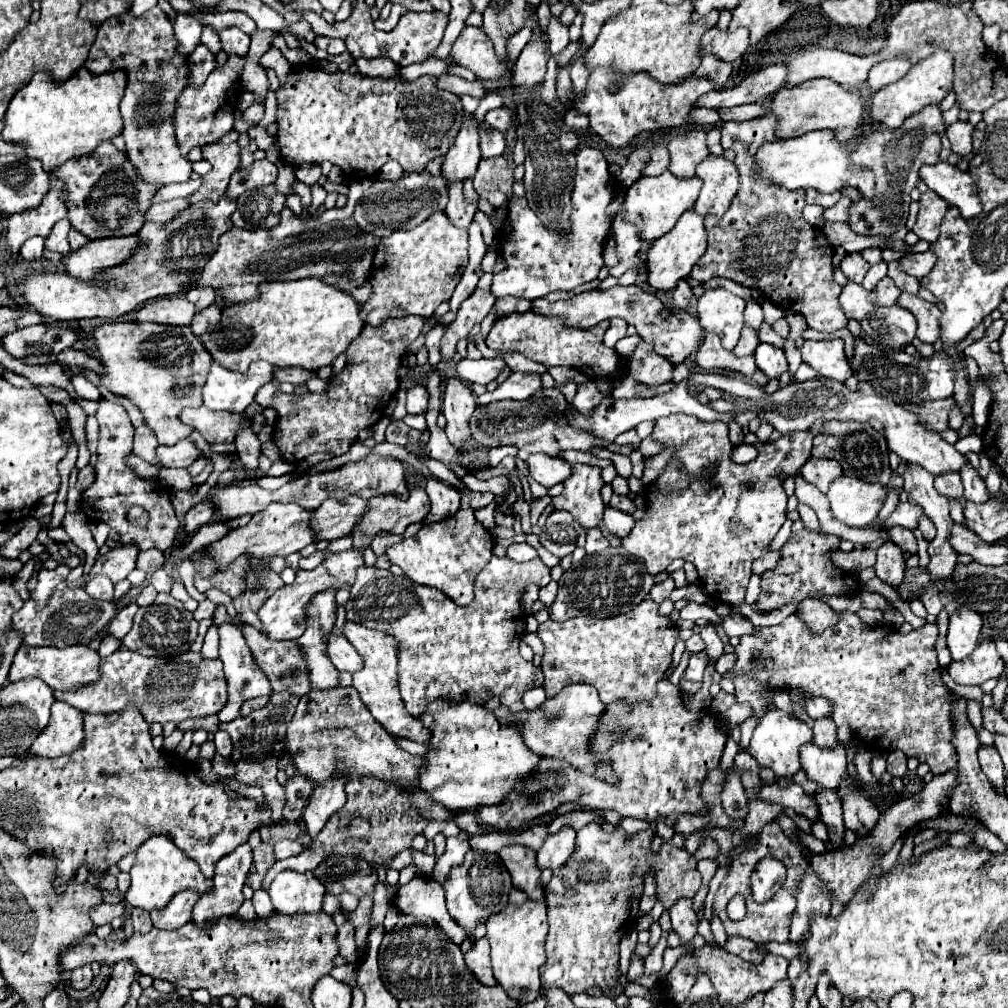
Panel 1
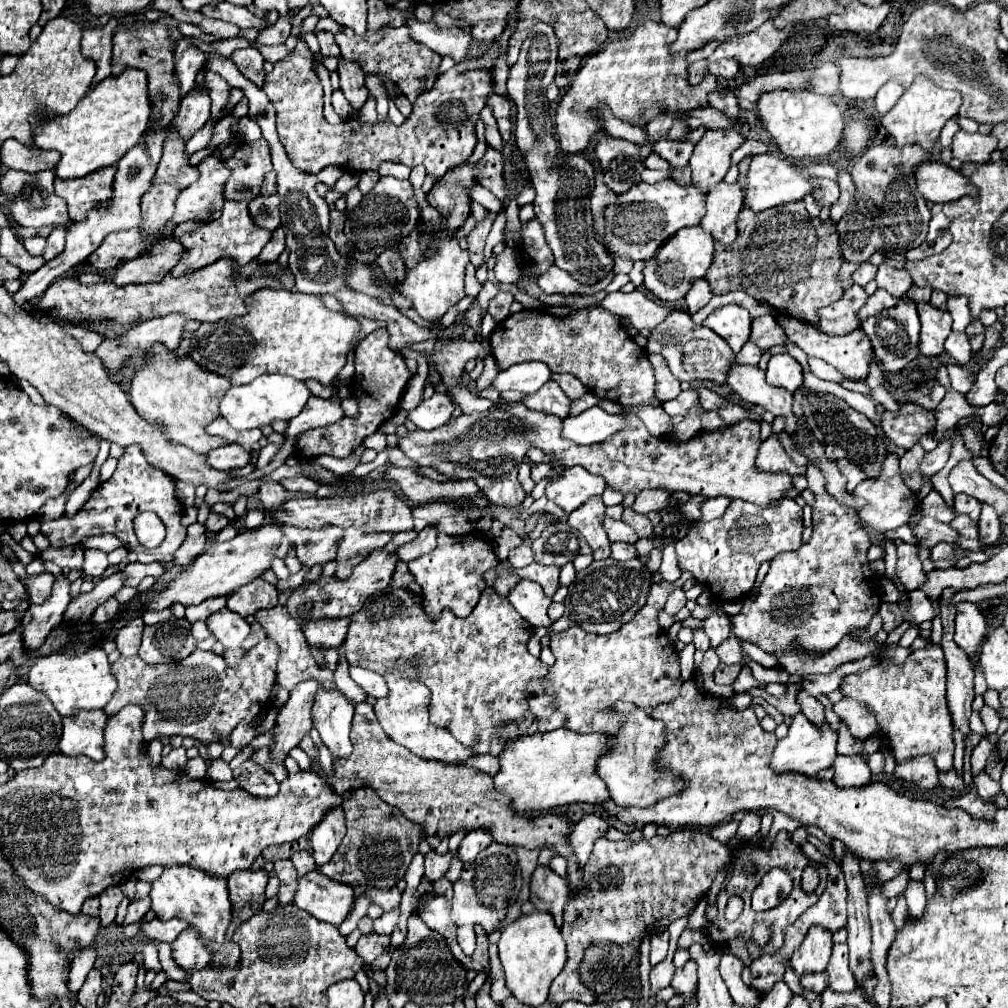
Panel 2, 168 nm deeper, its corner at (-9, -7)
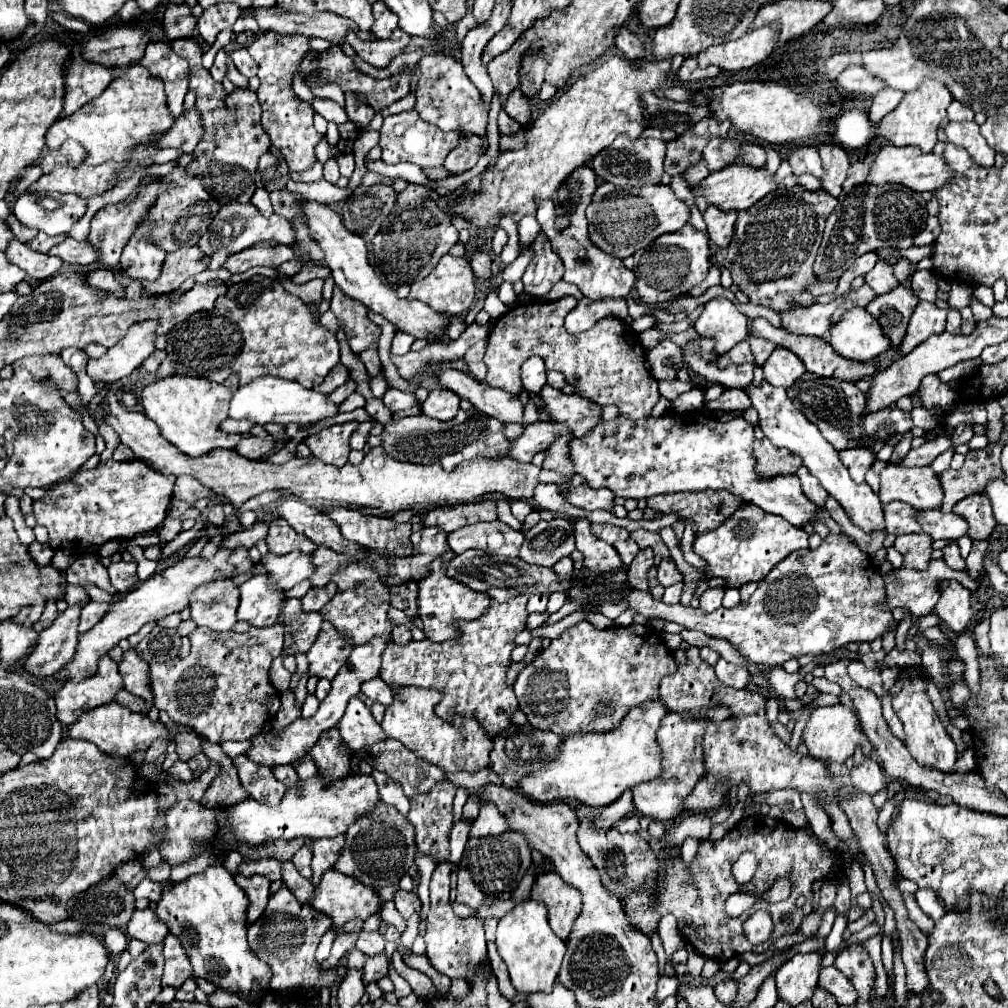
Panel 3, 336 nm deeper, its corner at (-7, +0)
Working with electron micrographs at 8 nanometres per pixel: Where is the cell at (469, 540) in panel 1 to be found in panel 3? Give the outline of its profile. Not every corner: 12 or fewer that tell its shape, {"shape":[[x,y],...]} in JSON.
{"shape":[[430,563],[418,615],[430,641],[454,639],[454,619],[478,619],[490,597]]}

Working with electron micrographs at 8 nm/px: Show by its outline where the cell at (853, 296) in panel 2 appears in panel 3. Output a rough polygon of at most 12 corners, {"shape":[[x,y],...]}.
{"shape":[[844,295],[782,313],[790,333],[824,337]]}

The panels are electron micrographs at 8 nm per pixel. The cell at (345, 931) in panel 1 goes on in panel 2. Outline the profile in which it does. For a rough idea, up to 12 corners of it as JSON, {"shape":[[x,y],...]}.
{"shape":[[362,936],[354,950],[372,964],[388,952],[390,936]]}

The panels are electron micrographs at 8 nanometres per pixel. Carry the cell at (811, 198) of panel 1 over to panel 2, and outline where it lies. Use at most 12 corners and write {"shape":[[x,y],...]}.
{"shape":[[816,178],[812,196],[820,206],[838,200],[836,180]]}

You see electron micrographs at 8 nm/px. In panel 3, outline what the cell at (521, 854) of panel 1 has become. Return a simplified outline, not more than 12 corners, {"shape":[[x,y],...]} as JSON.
{"shape":[[556,873],[536,877],[530,899],[544,901],[548,921],[568,939],[582,895]]}

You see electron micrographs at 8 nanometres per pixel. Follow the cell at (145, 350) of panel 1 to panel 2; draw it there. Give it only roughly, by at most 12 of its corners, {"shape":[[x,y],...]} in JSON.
{"shape":[[154,346],[130,402],[170,442],[208,454],[228,378]]}

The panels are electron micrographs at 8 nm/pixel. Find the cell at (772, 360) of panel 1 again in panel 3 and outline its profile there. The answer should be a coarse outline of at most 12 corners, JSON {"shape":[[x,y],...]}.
{"shape":[[784,347],[764,363],[774,387],[790,387],[806,367]]}

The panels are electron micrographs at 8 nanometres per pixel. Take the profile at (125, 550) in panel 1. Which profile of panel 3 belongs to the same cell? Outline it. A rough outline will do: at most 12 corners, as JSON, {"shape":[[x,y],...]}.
{"shape":[[80,603],[58,613],[40,631],[22,663],[36,677],[48,677],[74,657]]}

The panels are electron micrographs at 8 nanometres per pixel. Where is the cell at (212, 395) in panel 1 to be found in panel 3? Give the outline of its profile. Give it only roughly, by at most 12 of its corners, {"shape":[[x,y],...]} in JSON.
{"shape":[[262,375],[240,385],[230,419],[314,423],[338,413],[326,395]]}

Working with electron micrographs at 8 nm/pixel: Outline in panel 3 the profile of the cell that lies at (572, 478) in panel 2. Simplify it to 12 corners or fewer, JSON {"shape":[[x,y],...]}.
{"shape":[[588,485],[570,487],[564,501],[586,509],[612,511],[614,495],[610,489]]}

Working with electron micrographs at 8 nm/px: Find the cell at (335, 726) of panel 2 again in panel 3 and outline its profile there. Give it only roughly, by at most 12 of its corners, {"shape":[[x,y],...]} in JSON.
{"shape":[[338,727],[326,729],[310,755],[326,781],[350,771],[350,749]]}

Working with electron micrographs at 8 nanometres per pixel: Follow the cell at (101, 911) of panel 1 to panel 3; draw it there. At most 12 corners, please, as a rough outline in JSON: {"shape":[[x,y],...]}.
{"shape":[[150,879],[136,885],[134,897],[146,897],[156,903],[160,899],[162,885]]}

